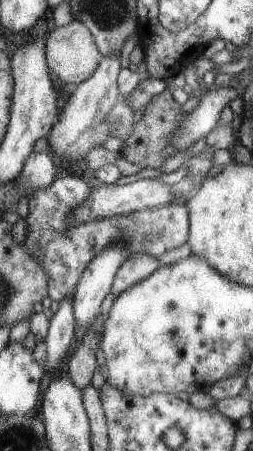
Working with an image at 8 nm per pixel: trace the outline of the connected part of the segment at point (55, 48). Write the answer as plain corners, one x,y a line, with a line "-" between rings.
72,18
67,24
59,27
51,26
46,34
47,68
57,82
70,87
83,82
91,76
102,57
95,44
90,29
82,22

